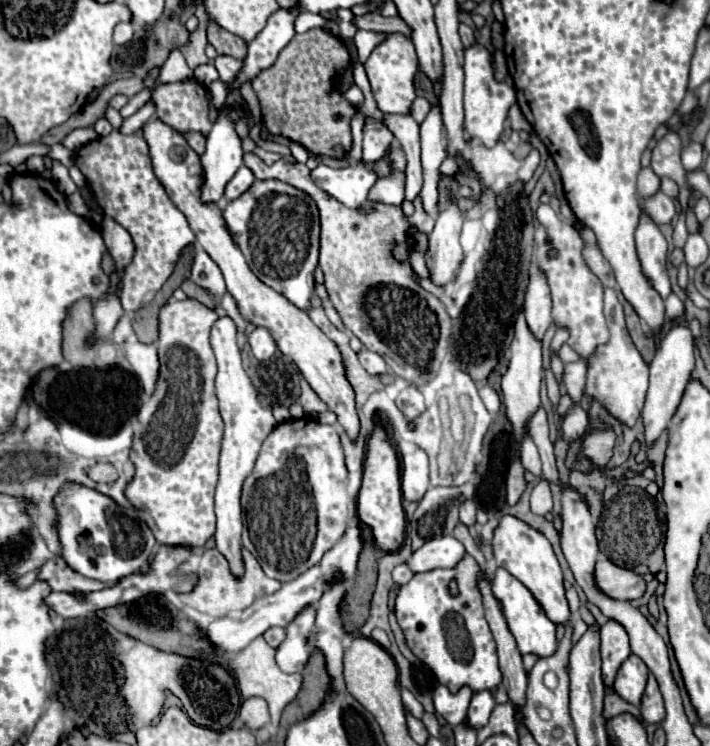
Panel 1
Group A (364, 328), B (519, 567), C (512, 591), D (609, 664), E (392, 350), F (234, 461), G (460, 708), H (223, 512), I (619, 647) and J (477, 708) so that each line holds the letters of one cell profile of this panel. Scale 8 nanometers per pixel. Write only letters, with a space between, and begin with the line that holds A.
A E
B
C
D I
F H
G
J

